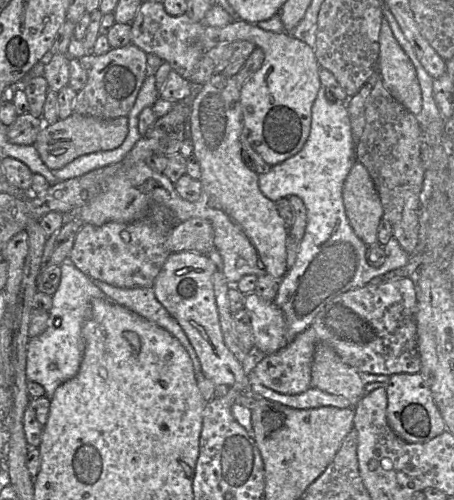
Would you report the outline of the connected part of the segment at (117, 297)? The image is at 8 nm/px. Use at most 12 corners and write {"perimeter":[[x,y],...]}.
{"perimeter":[[93,282],[110,301],[173,335],[188,352],[202,373],[193,346],[157,300],[153,287],[119,288]]}

